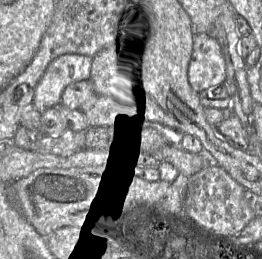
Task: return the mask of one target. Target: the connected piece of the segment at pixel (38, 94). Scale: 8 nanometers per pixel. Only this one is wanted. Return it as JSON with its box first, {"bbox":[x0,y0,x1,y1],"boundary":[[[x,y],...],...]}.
{"bbox":[32,54,91,114],"boundary":[[[64,54],[51,61],[34,90],[32,106],[42,114],[58,105],[69,84],[90,79],[91,65],[90,56],[79,54]]]}

